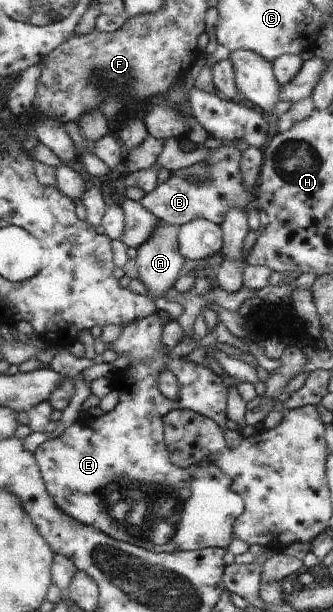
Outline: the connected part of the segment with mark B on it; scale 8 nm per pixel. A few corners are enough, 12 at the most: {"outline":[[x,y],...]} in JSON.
{"outline":[[219,147],[199,186],[173,175],[140,203],[161,221],[222,225],[255,201],[243,147]]}

